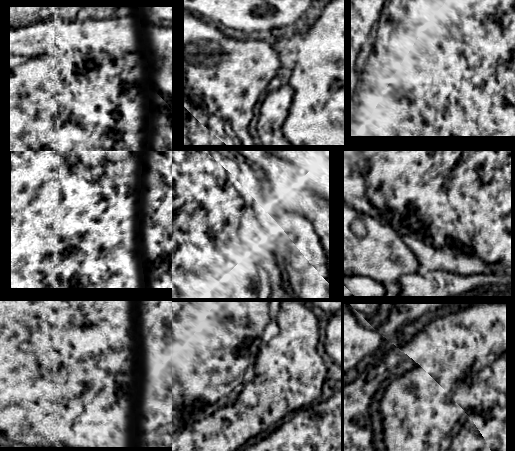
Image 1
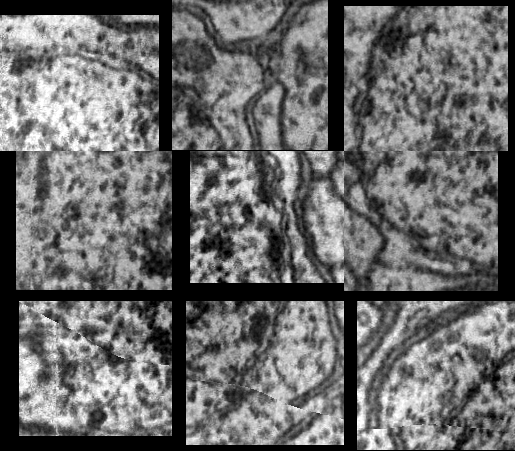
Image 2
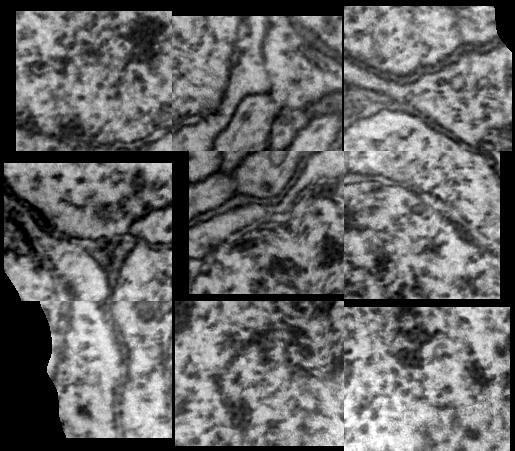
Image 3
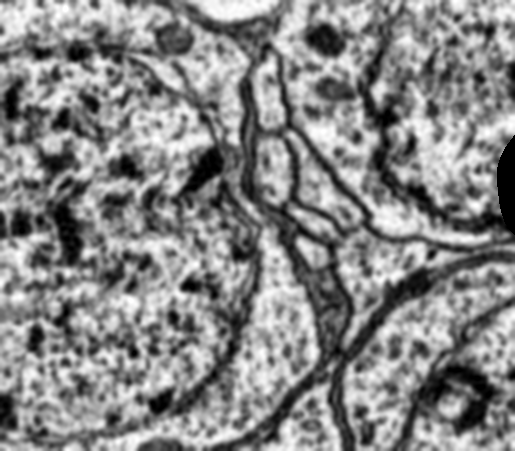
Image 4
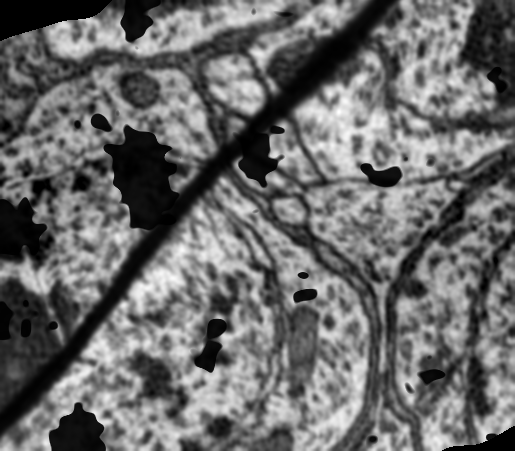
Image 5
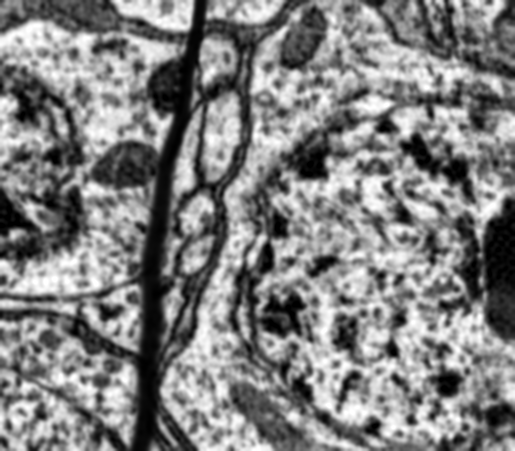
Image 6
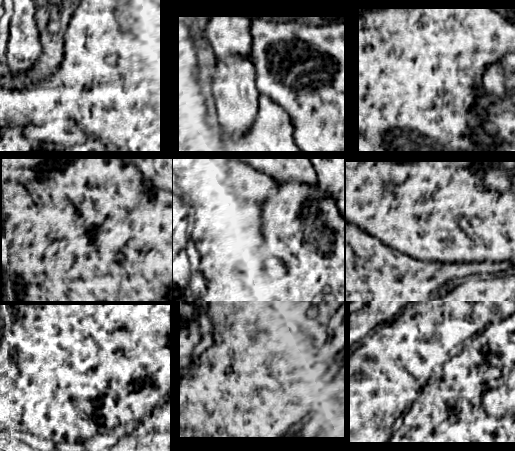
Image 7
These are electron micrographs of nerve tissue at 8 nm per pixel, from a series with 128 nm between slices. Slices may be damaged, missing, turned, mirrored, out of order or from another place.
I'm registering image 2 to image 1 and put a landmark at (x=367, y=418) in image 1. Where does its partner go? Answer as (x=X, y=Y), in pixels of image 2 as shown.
(x=379, y=405)

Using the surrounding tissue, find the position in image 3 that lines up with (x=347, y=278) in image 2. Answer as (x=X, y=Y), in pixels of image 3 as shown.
(x=303, y=101)

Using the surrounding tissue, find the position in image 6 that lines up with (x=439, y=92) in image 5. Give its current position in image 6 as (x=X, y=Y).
(x=55, y=229)

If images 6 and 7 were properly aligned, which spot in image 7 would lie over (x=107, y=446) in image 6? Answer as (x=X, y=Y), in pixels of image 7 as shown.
(x=426, y=397)

